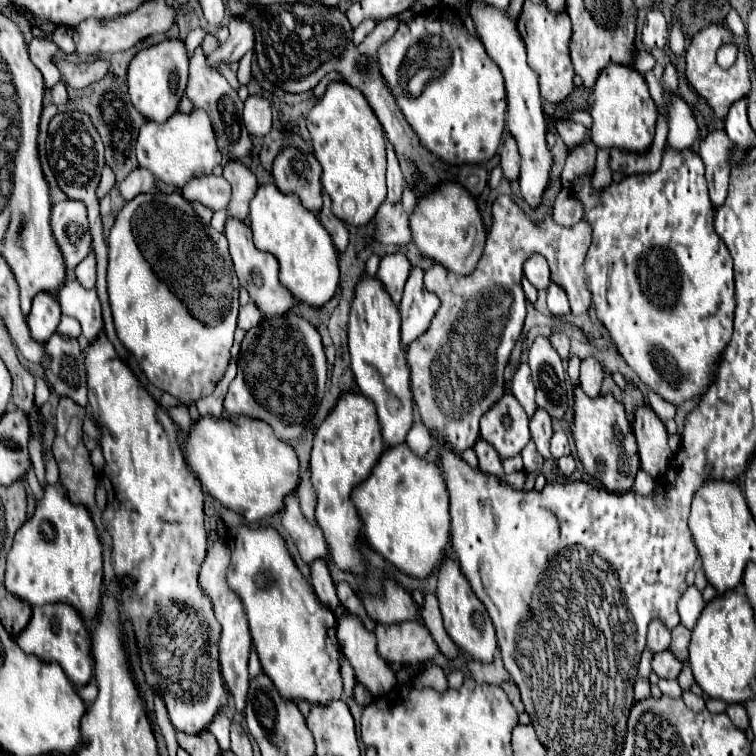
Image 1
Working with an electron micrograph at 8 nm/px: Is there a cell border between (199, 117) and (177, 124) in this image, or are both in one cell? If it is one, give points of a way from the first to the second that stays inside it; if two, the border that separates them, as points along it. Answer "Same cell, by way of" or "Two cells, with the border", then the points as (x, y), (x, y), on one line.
Same cell, by way of (183, 129)

